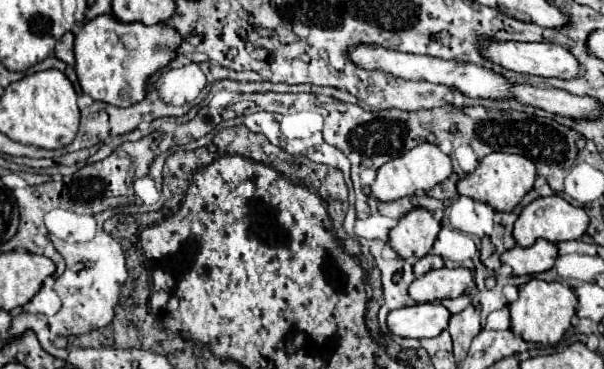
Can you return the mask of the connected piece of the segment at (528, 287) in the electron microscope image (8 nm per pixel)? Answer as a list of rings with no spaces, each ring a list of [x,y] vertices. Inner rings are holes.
[[[531,279],[529,283],[519,287],[519,299],[509,305],[511,309],[511,329],[519,333],[525,341],[555,345],[567,327],[571,325],[571,317],[575,315],[577,297],[573,289],[563,281],[539,281]]]

